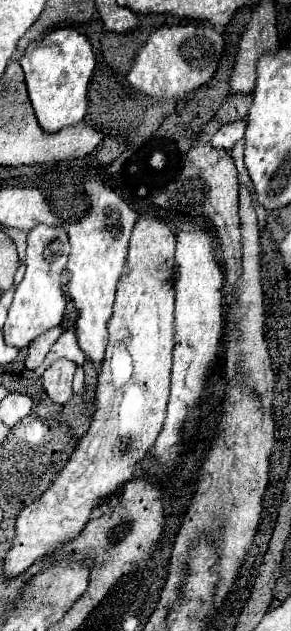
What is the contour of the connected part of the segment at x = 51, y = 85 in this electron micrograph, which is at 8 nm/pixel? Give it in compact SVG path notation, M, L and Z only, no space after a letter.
M71 27L57 29L41 43L31 43L21 57L25 83L37 121L45 133L57 133L77 125L87 111L87 87L95 69L95 53L85 35Z

